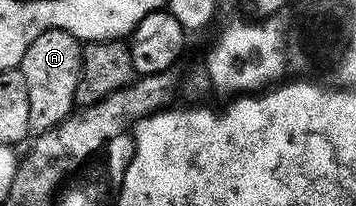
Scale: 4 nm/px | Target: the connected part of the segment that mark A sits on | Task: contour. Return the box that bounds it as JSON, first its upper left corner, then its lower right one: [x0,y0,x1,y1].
[19,27,83,132]

